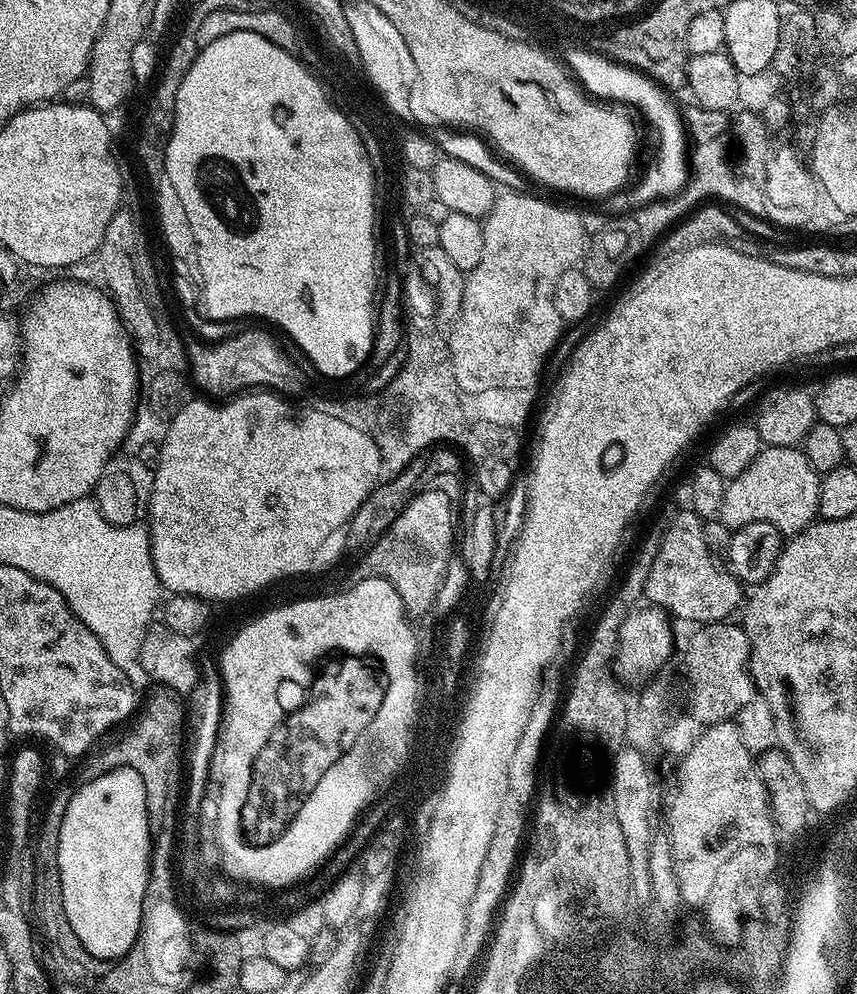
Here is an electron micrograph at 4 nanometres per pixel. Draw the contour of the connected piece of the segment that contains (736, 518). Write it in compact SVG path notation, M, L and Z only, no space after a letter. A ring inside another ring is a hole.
M761 447L758 458L754 458L742 474L725 483L718 518L733 530L747 523L768 522L785 537L791 538L817 519L820 477L821 473L816 471L799 447Z

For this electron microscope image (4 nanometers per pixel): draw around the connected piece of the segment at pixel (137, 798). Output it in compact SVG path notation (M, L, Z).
M123 766L109 767L101 776L84 781L88 788L73 798L71 806L66 806L64 836L58 838L58 874L64 875L62 905L66 906L70 930L78 934L78 942L82 942L94 958L112 962L118 954L130 951L133 939L140 934L142 897L146 894L150 871L146 786L140 783L138 770Z

